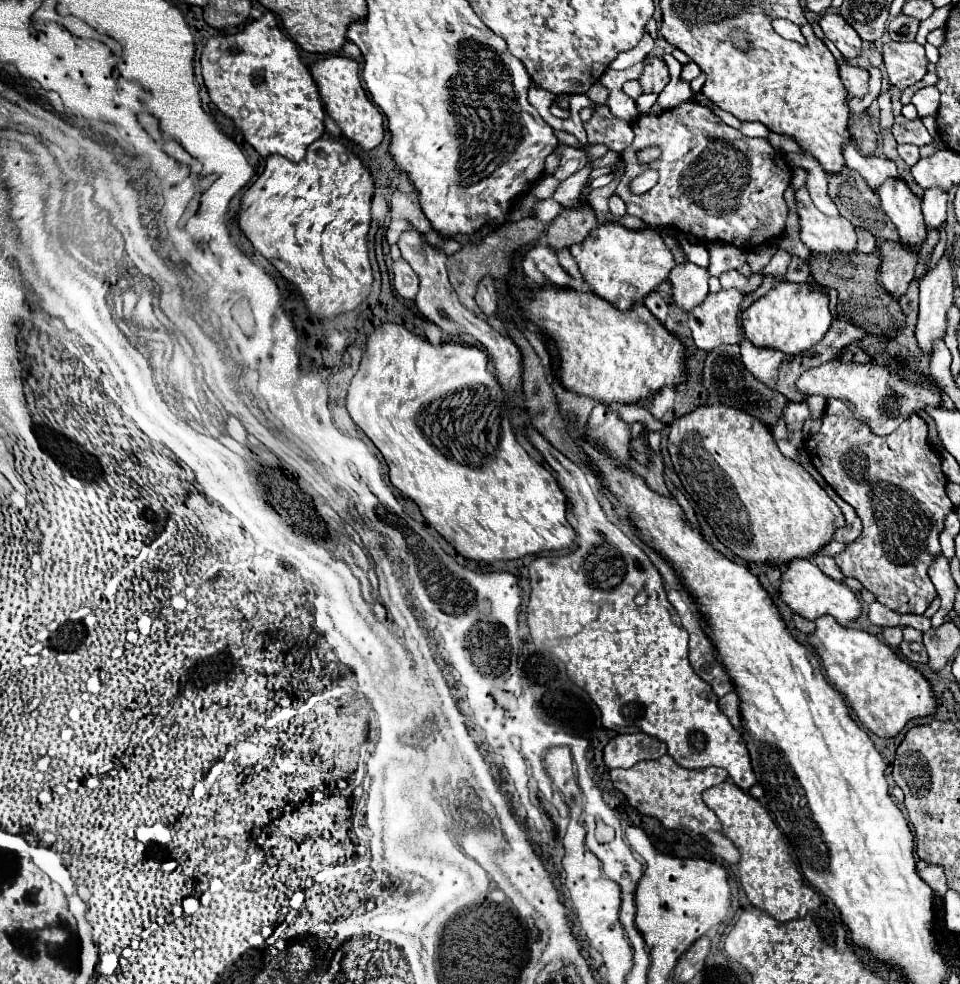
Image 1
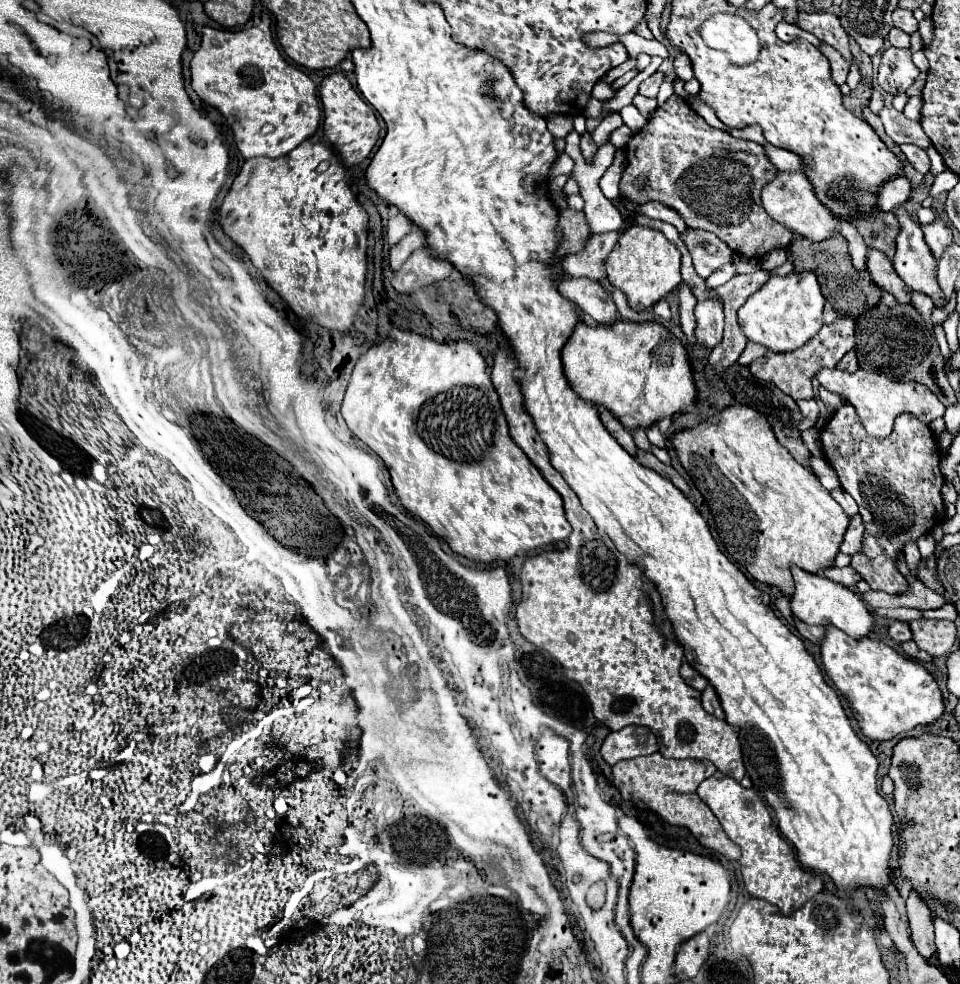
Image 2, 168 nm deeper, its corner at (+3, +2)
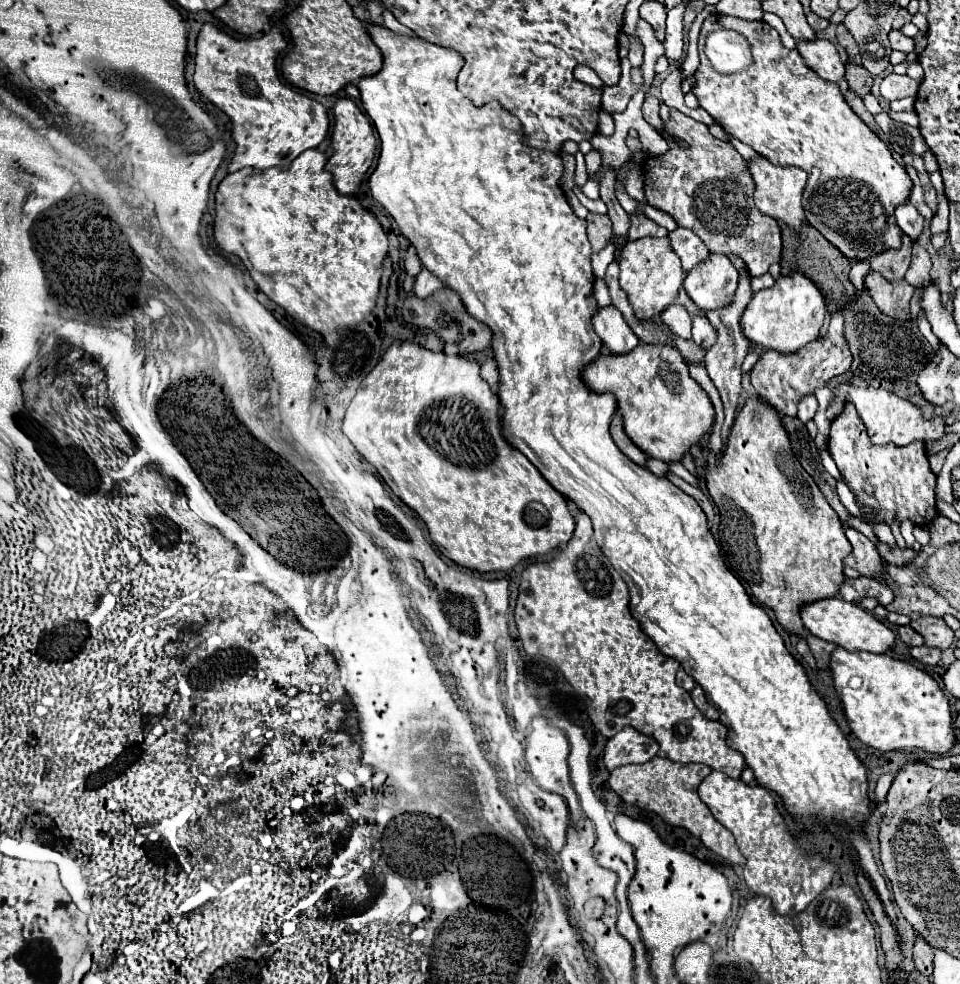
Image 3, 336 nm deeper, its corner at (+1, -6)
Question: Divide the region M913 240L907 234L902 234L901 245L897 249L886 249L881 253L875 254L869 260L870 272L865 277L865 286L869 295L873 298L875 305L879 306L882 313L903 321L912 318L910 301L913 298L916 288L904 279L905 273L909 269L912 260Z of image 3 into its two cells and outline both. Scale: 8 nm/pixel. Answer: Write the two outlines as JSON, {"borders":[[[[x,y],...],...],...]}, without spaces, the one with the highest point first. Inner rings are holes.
{"borders":[[[[902,234],[899,248],[886,249],[869,260],[870,271],[880,273],[887,281],[904,279],[911,265],[913,244],[907,234]]],[[[870,271],[865,277],[865,286],[882,313],[903,321],[912,318],[910,301],[916,288],[906,279],[887,281],[880,273]]]]}

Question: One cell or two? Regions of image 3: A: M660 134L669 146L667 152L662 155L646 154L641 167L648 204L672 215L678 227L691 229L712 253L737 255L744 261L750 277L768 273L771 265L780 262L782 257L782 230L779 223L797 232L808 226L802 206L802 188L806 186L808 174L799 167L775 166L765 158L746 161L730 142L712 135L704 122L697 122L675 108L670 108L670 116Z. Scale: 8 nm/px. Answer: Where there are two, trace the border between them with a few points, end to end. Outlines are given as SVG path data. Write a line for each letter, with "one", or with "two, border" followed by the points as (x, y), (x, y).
A: two, border (746, 161), (748, 171), (755, 185), (752, 194), (754, 203), (778, 223)

